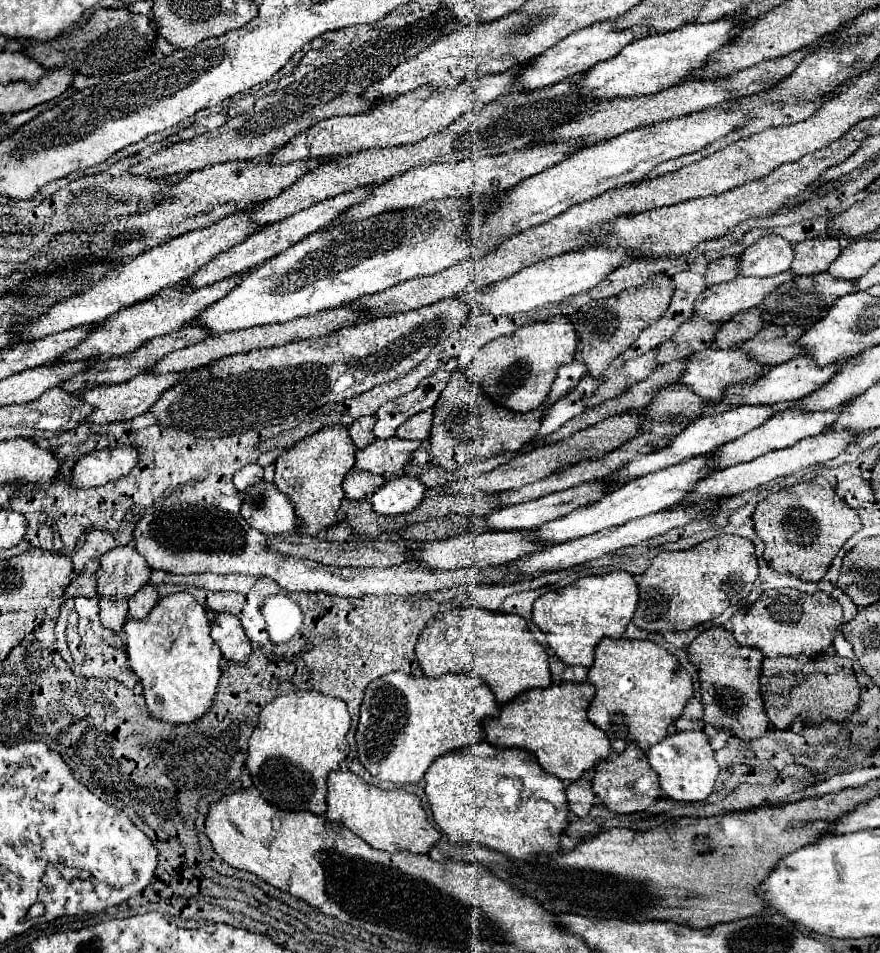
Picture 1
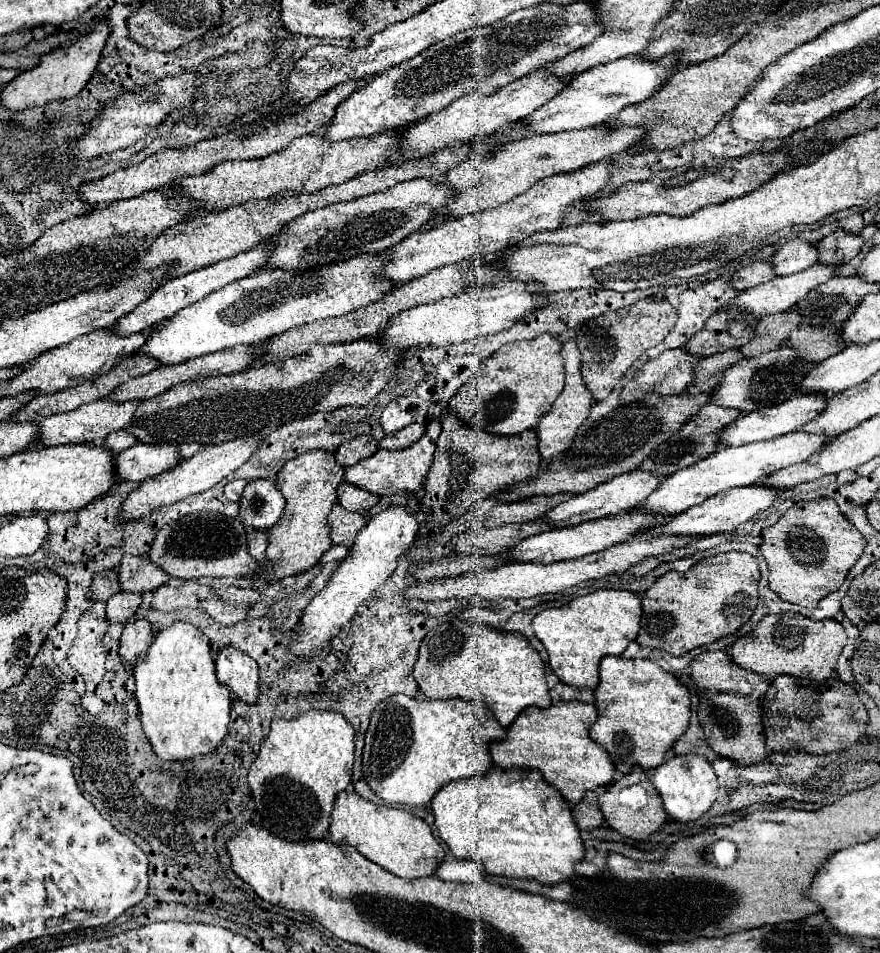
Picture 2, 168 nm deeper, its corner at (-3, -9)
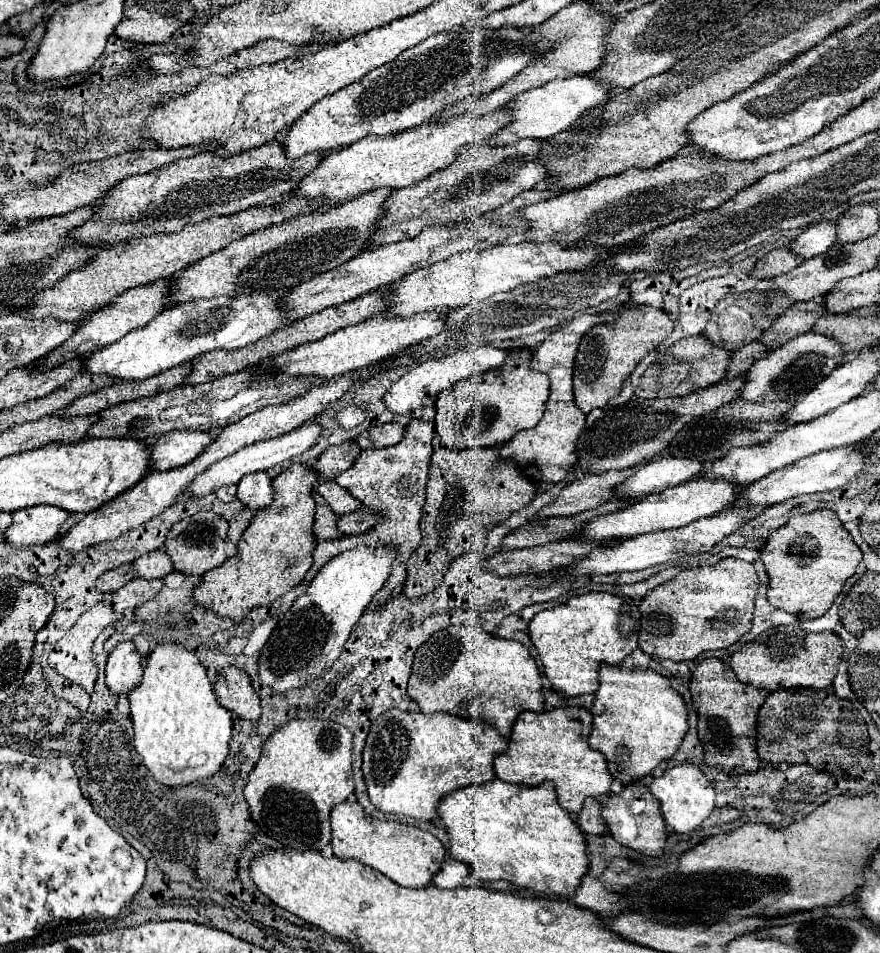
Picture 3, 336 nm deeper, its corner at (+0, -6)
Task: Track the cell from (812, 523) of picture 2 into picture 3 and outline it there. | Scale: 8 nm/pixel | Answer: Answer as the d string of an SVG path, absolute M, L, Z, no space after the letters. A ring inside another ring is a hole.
M816 510L812 514L800 514L792 516L790 522L778 530L770 532L770 538L766 546L760 552L760 558L764 562L766 574L770 578L768 584L768 602L784 612L790 612L798 618L818 618L828 612L836 596L842 592L844 582L854 576L856 566L862 562L862 552L854 544L848 530L844 530L842 522L832 510Z

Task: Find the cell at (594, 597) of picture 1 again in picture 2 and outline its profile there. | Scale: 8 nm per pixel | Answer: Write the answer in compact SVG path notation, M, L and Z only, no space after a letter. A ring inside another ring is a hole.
M599 589L591 595L577 597L567 605L543 609L533 619L533 631L549 653L551 669L563 683L595 689L599 685L599 661L605 655L621 655L637 637L639 621L639 595L623 589Z

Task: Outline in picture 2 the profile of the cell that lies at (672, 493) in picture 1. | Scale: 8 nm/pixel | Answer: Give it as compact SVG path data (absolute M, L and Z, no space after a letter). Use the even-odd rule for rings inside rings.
M787 433L769 441L759 441L753 445L741 445L741 447L729 447L729 449L719 449L717 453L697 461L695 465L689 465L669 477L665 477L659 487L643 501L639 503L635 509L631 509L633 513L641 513L641 515L653 515L653 517L671 517L677 513L683 513L685 509L705 501L711 495L723 493L727 489L733 487L745 487L745 485L753 485L759 477L773 473L777 469L789 467L797 461L807 459L809 455L813 455L825 441L821 441L819 437L809 437L809 433Z

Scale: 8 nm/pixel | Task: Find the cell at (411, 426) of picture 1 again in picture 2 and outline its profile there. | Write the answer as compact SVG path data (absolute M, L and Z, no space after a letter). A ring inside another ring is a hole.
M413 423L405 429L401 429L401 433L395 433L393 437L383 437L379 441L379 447L381 449L407 449L411 447L415 441L419 441L421 437L425 435L425 425L421 423Z

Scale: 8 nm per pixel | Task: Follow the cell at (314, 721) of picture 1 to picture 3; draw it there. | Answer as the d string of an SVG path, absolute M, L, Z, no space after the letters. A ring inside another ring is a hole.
M292 720L266 740L262 756L248 776L244 796L250 818L262 832L292 850L322 850L330 844L330 812L336 804L346 802L354 792L352 776L352 734L332 720Z

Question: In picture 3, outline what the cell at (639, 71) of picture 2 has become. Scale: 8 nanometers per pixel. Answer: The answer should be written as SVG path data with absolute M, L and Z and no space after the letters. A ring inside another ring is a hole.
M586 74L566 78L566 80L556 78L554 82L548 82L546 86L522 92L516 98L512 98L504 106L506 110L510 110L510 122L500 132L496 132L486 144L488 146L498 146L498 144L506 146L506 144L514 144L522 138L546 140L558 132L570 128L576 118L580 118L592 106L606 102L608 96L610 96L610 90L606 90L606 86L602 86L600 82L594 82L594 78L590 78Z

